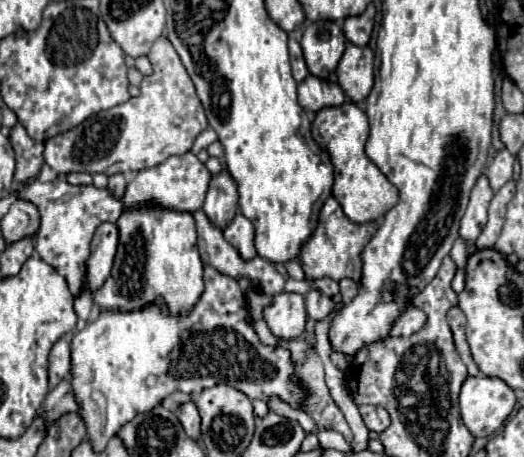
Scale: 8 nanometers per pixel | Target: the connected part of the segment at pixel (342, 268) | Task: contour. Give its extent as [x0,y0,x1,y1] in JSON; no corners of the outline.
[299,197,375,281]

